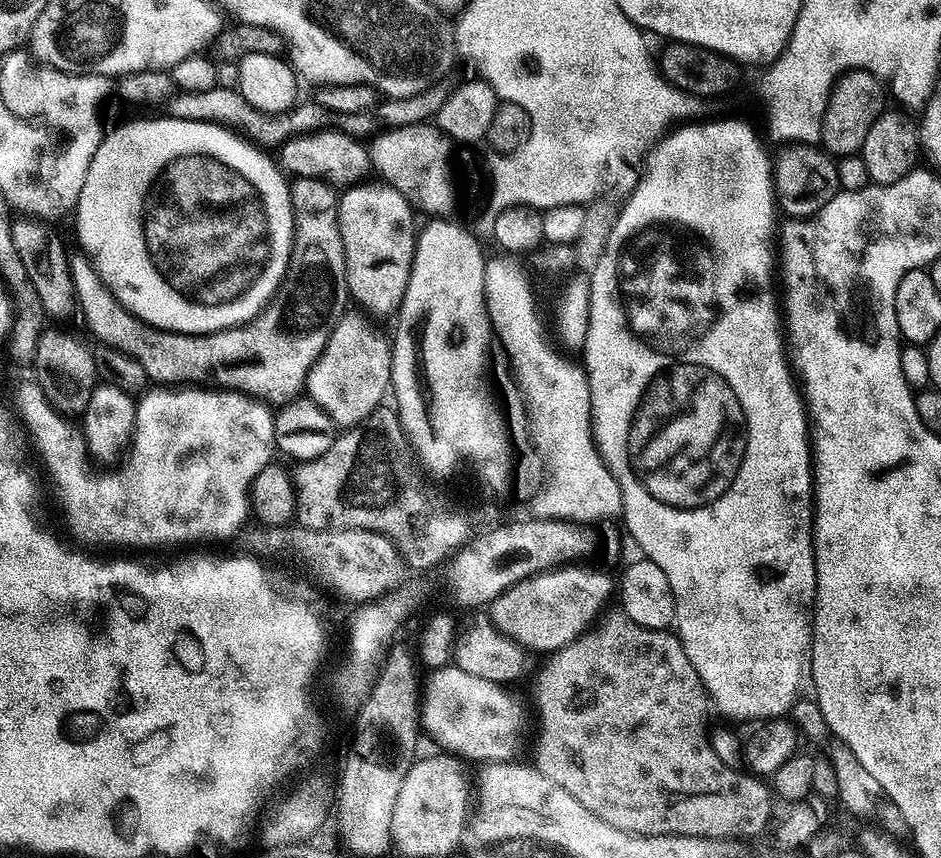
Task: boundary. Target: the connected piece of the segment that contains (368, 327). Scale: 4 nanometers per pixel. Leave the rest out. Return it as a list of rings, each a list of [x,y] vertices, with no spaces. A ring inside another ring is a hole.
[[[349,310],[336,325],[322,350],[322,354],[310,366],[310,374],[304,383],[307,399],[312,400],[335,422],[337,429],[349,430],[363,425],[372,411],[385,403],[392,382],[392,345],[363,311]]]

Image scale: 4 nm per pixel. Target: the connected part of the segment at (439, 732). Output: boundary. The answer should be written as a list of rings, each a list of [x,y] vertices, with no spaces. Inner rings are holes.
[[[450,662],[444,668],[431,669],[423,677],[420,697],[419,723],[437,740],[439,747],[448,753],[460,757],[465,762],[484,760],[483,762],[512,762],[520,752],[520,719],[524,716],[524,704],[508,692],[505,685],[495,684],[486,678],[466,674],[456,663]]]

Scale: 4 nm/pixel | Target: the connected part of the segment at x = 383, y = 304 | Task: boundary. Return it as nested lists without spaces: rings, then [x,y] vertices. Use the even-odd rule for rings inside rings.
[[[387,182],[372,183],[351,185],[340,204],[338,200],[340,233],[348,262],[348,290],[351,299],[355,303],[357,300],[365,313],[392,318],[399,312],[410,282],[418,223],[412,213],[413,201],[405,193]]]

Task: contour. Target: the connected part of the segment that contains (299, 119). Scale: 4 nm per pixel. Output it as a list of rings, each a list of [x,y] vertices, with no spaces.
[[[219,86],[210,90],[198,90],[197,92],[177,91],[166,102],[167,108],[167,115],[171,119],[223,124],[225,128],[239,132],[240,135],[248,137],[253,144],[259,144],[265,150],[279,149],[289,137],[297,134],[327,129],[333,123],[331,120],[334,120],[333,113],[315,102],[309,102],[309,104],[297,103],[296,107],[287,114],[263,112],[252,106],[237,89],[221,88]]]

